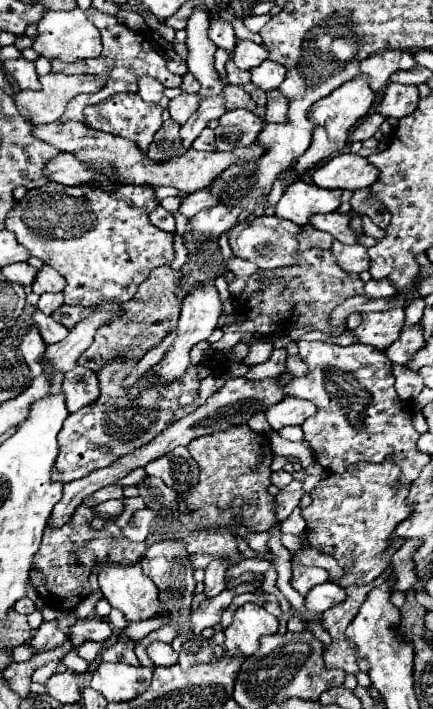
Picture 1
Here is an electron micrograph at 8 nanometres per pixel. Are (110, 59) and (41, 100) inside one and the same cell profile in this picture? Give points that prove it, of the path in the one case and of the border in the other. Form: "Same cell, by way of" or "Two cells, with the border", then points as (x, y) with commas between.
Two cells, with the border (51, 73), (107, 76), (104, 88), (101, 88), (96, 94), (74, 97), (67, 104), (65, 113), (59, 121)

